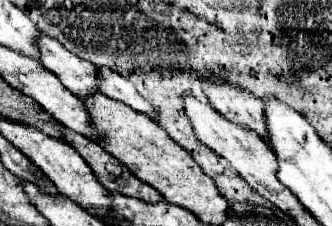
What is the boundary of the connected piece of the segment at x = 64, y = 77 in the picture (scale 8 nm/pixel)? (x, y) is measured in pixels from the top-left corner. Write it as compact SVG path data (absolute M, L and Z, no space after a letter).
M39 33L37 35L37 51L39 51L39 61L49 69L51 73L57 75L57 79L75 95L85 97L87 93L97 89L95 75L97 67L89 61L79 59L75 53L69 53L57 39Z

